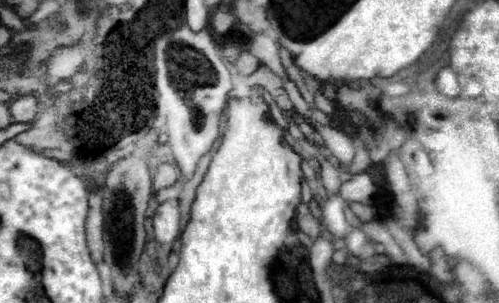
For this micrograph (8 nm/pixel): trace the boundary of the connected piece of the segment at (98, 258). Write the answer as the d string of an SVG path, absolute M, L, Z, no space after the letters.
M100 198L96 202L90 202L90 212L86 220L86 236L88 236L88 248L92 252L94 264L102 262L102 202Z

